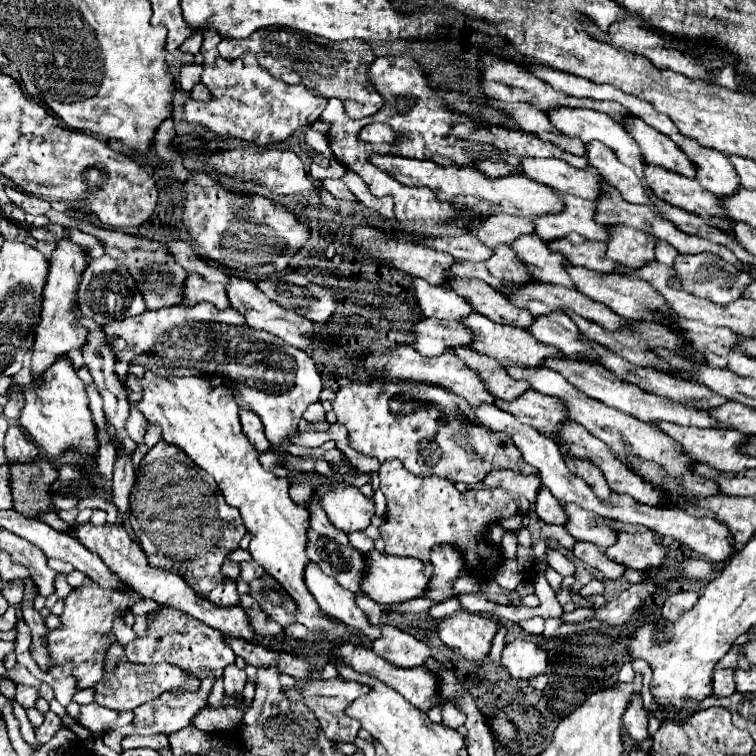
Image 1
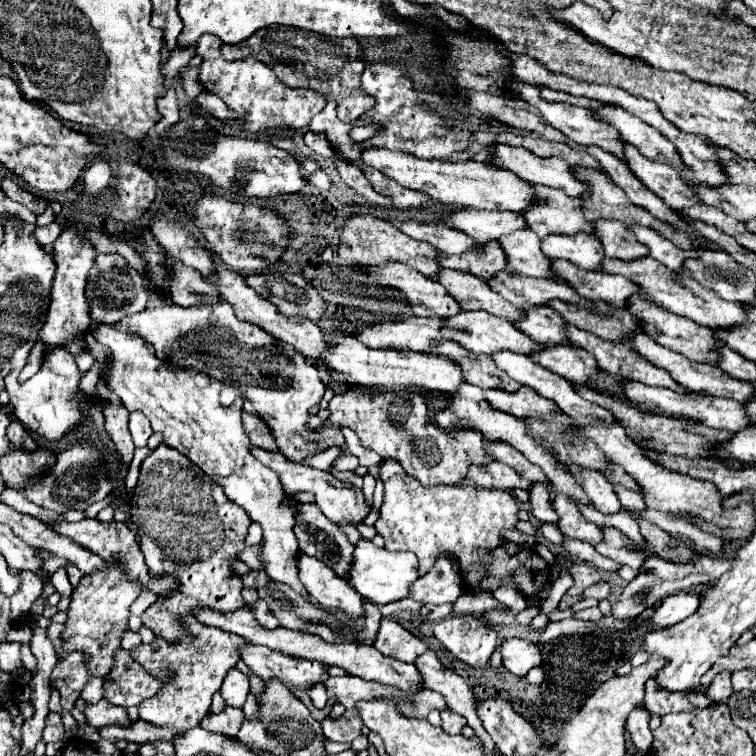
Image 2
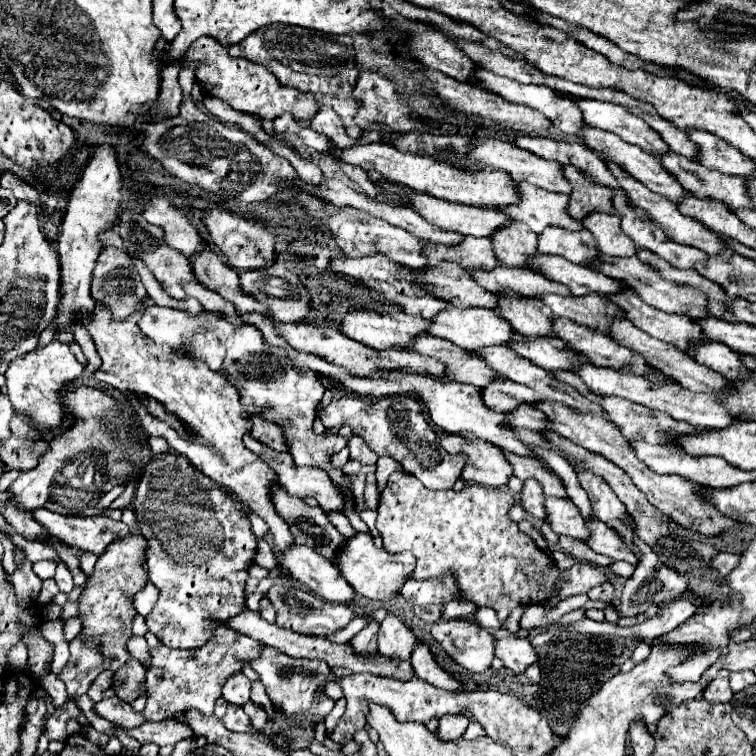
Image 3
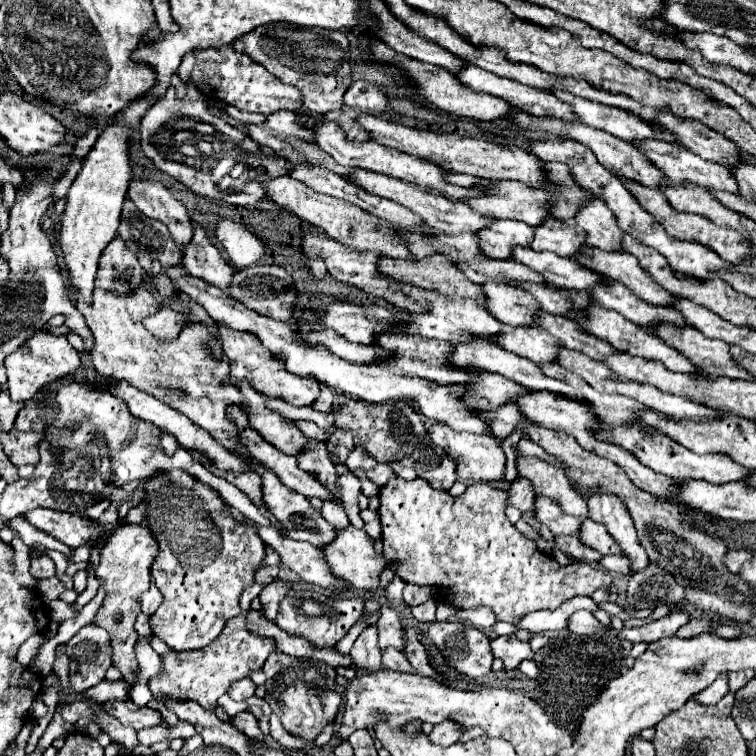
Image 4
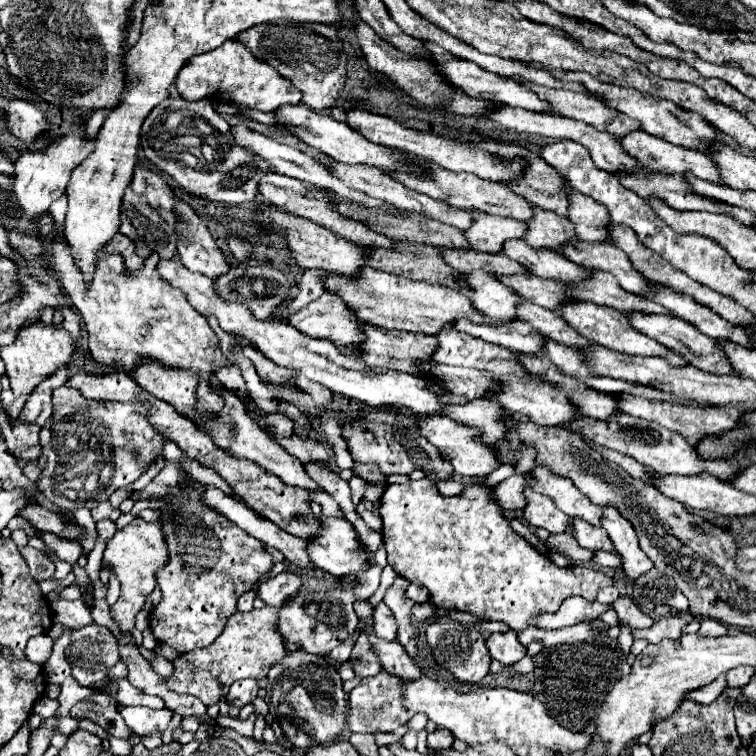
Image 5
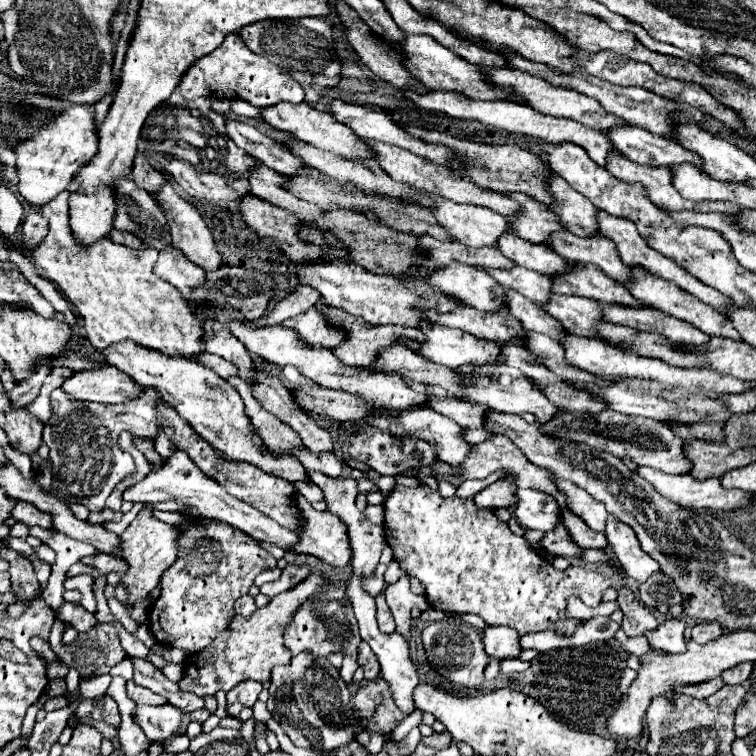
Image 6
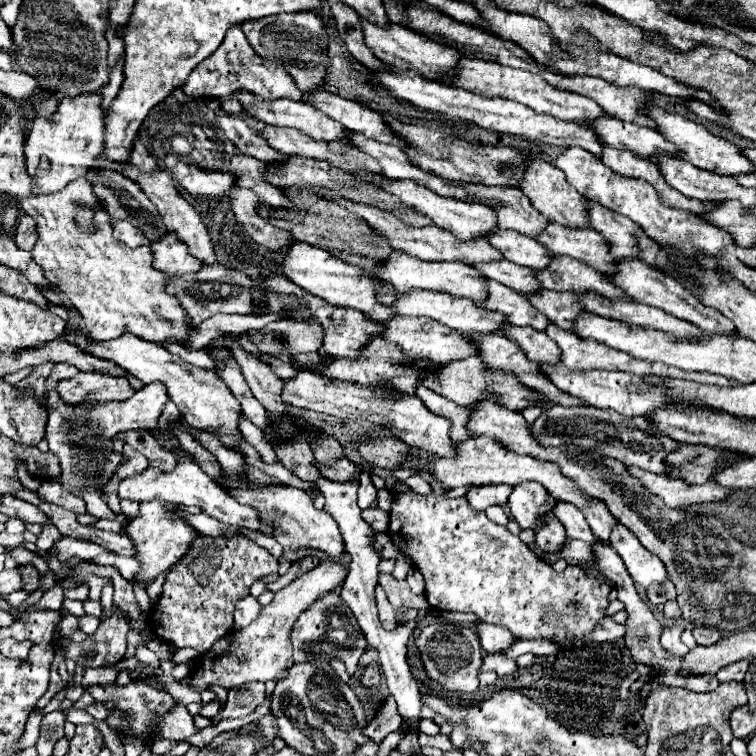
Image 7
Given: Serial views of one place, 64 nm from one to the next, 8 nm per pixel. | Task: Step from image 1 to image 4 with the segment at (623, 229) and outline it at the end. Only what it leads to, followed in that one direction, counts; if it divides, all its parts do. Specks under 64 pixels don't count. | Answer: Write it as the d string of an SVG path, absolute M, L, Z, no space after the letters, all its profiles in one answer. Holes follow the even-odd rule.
M586 200L576 212L574 222L584 228L590 246L602 250L622 250L622 230L618 228L612 210L608 210L602 200Z

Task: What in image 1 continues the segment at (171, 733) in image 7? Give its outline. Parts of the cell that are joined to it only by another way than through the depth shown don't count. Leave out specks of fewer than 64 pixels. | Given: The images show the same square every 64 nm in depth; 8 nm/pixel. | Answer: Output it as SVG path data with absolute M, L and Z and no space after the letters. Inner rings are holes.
M96 702L92 704L86 704L86 706L80 706L80 716L78 716L78 722L88 728L92 734L100 736L102 728L106 724L112 724L114 720L118 720L120 712L112 712L112 708L104 708Z

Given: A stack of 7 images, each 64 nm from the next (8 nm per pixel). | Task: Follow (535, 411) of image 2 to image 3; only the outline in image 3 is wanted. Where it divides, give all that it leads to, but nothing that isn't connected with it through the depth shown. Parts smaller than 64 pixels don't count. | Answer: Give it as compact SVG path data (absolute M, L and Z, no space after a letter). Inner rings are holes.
M496 378L486 388L482 388L482 402L492 412L510 412L522 402L526 404L540 402L540 394L508 378Z

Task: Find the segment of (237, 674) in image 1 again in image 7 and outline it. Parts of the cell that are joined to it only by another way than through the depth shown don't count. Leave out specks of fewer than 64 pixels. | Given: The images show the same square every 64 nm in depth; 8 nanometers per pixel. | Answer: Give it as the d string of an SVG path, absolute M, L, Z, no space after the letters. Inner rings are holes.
M248 682L240 688L228 690L226 704L220 718L244 718L252 714L266 700L266 688L262 682Z

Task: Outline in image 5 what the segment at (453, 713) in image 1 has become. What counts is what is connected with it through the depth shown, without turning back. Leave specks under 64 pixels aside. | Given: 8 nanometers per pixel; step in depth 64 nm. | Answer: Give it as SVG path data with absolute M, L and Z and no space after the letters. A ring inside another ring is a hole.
M438 726L436 731L430 732L428 734L428 746L434 748L434 750L444 750L450 748L455 741L454 736L450 734L450 731L447 728ZM444 736L444 740L442 740ZM448 738L448 740L446 740Z

